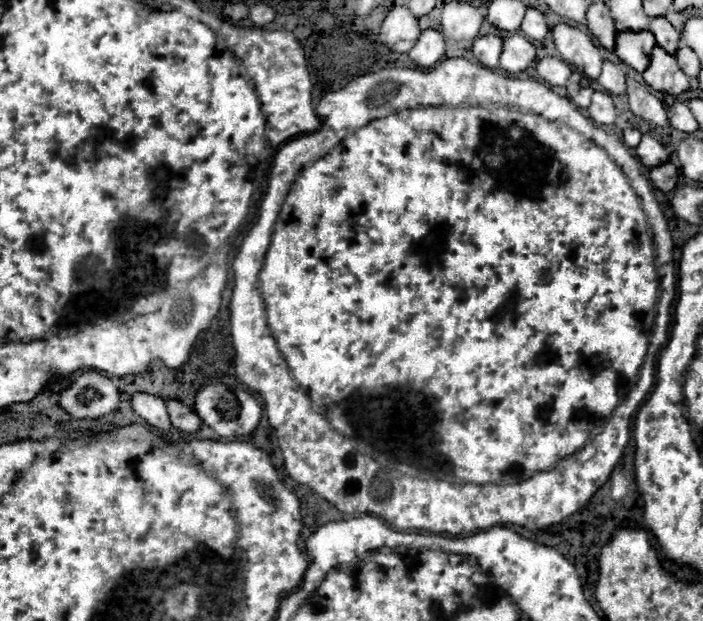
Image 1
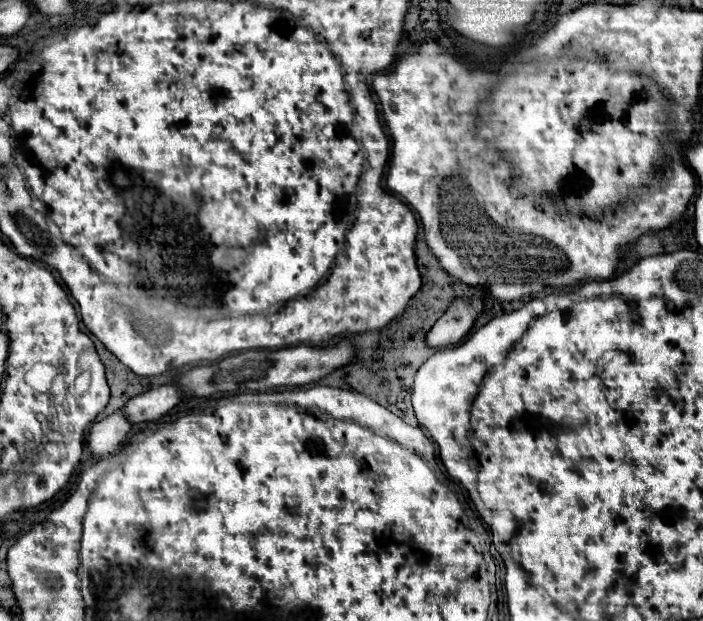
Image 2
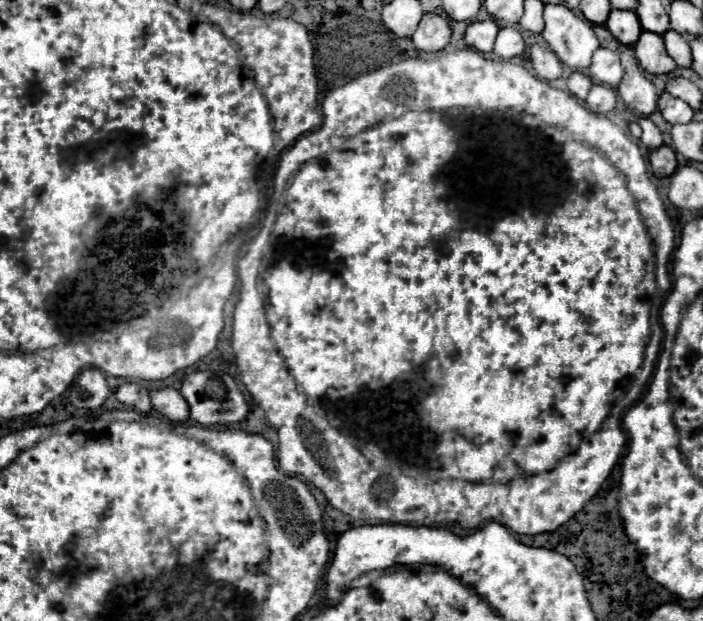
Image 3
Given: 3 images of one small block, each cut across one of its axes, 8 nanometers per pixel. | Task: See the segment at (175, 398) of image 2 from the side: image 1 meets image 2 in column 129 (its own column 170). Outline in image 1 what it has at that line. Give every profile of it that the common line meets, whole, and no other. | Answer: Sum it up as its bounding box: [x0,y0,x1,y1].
[166,400,202,434]

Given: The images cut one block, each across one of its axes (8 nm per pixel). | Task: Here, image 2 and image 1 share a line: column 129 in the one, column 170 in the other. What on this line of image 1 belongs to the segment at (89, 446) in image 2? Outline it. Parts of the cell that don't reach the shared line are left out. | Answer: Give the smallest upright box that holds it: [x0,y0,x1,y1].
[132,394,174,432]

